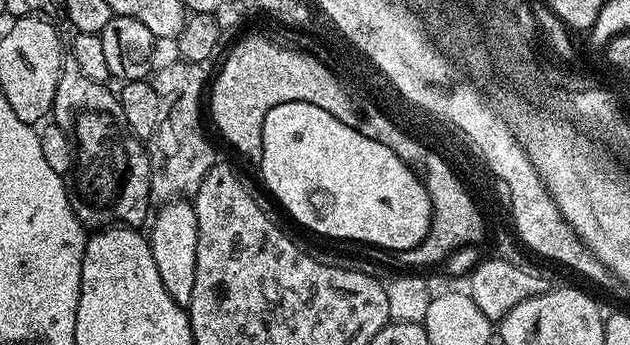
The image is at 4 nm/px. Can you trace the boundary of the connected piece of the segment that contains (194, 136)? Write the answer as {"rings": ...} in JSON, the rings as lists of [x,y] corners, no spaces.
{"rings":[[[176,59],[159,69],[160,66],[155,70],[154,84],[158,95],[162,95],[162,104],[166,106],[166,119],[162,119],[146,148],[152,161],[152,196],[157,202],[167,203],[195,195],[210,167],[217,165],[218,157],[211,139],[204,134],[206,86],[210,81],[210,73],[208,75],[204,70],[203,64],[183,59]]]}

